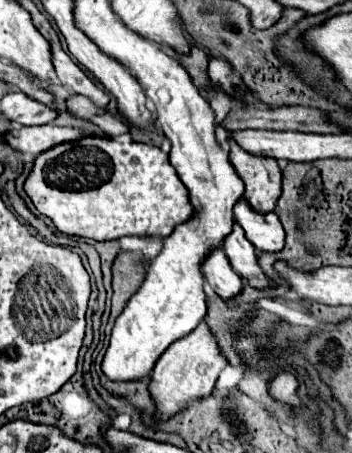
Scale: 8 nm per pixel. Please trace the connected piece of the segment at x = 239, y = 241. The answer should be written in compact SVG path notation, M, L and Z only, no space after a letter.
M234 225L234 231L224 239L222 249L224 249L232 269L242 279L246 279L250 287L254 287L254 289L276 287L276 283L272 283L272 279L260 269L256 249L252 249L252 243L248 243L248 239L244 237L244 231L240 229L240 225Z

